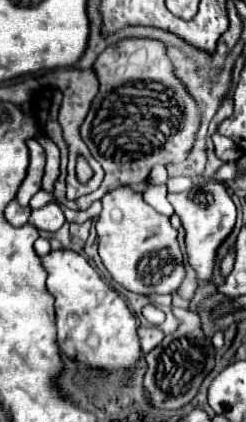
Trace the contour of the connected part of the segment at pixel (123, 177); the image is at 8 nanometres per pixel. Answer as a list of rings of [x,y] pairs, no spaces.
[[[132,37],[106,47],[92,65],[100,89],[88,117],[80,125],[80,137],[100,161],[106,175],[102,185],[88,195],[84,209],[118,185],[144,183],[154,165],[184,161],[200,127],[200,111],[188,87],[176,77],[166,45],[156,39]]]

